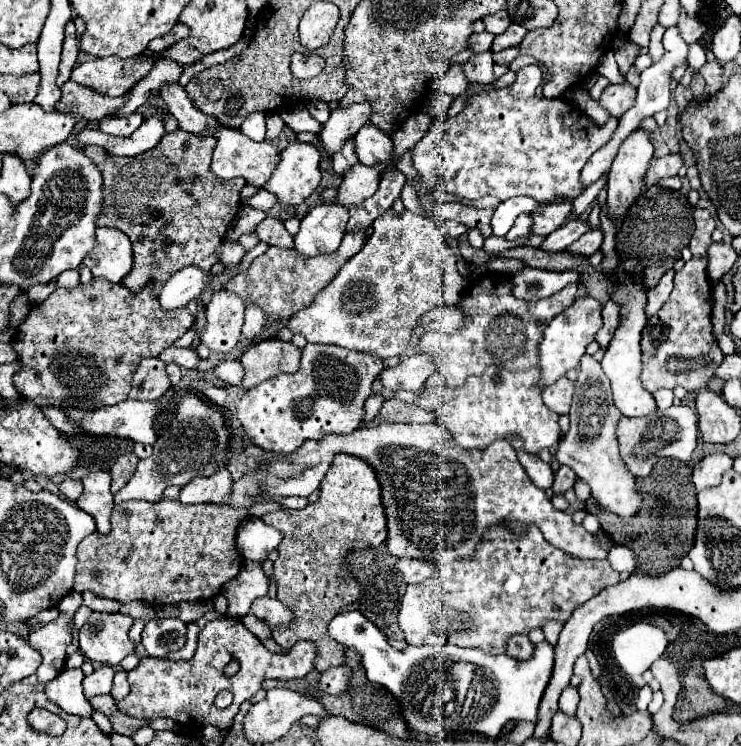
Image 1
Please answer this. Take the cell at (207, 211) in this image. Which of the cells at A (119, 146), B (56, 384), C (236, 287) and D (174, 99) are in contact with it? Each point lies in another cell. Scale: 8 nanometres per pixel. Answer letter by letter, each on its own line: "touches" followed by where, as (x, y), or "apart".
A: touches (123, 155)
B: touches (139, 291)
C: apart
D: touches (191, 132)

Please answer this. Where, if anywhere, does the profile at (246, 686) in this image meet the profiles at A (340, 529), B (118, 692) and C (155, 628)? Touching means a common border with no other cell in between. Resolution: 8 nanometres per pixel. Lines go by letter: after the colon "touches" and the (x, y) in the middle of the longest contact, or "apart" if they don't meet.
A: touches (305, 640)
B: touches (129, 688)
C: touches (156, 657)

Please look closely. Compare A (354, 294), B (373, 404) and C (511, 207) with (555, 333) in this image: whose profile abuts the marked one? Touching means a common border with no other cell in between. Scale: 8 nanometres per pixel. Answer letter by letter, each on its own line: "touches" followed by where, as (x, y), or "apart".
A: apart
B: apart
C: apart

